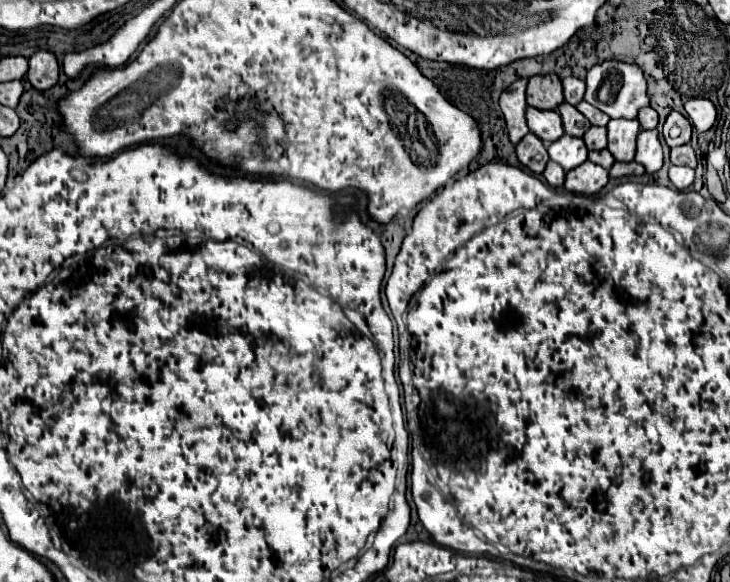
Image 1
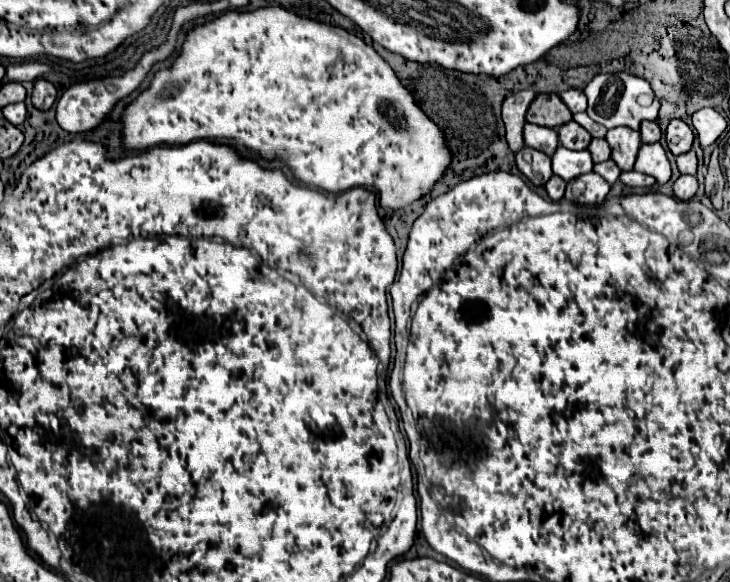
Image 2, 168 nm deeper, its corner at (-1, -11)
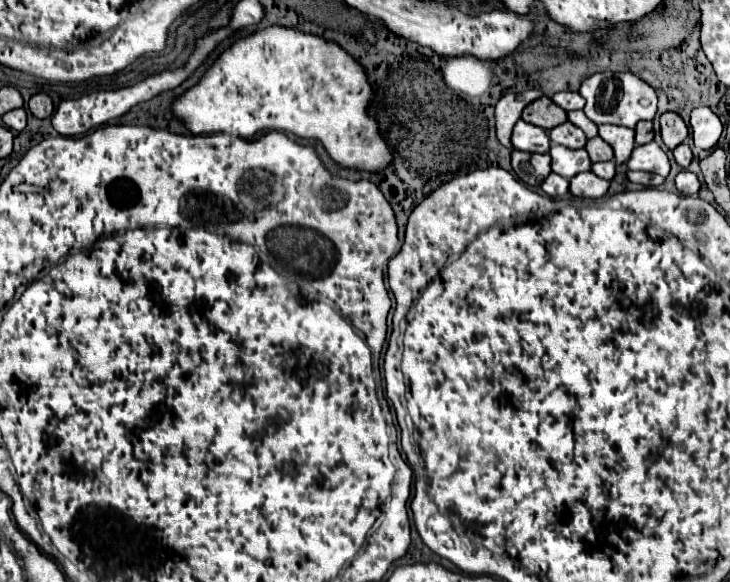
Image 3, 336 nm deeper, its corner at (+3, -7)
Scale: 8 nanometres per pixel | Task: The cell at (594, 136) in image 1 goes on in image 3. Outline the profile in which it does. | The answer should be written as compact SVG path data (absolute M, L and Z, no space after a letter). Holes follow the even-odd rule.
M596 136L596 138L592 138L592 140L586 142L586 152L590 154L590 160L592 160L592 162L614 160L614 152L612 152L612 148L610 148L600 136Z

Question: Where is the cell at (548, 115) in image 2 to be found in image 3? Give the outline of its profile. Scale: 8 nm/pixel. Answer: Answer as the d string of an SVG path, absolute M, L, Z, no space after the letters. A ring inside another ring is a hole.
M542 96L534 102L530 102L524 112L522 112L522 120L528 122L528 124L534 124L534 126L540 126L544 130L552 130L554 126L560 126L568 120L566 112L556 106L548 96Z

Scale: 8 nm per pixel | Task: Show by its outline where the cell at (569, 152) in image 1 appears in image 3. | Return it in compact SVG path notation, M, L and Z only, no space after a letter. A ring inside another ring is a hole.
M552 144L550 148L550 156L552 156L552 172L564 176L564 178L572 178L580 172L590 170L592 162L588 158L588 152L582 150L572 150L572 148L564 148L564 146L556 146Z

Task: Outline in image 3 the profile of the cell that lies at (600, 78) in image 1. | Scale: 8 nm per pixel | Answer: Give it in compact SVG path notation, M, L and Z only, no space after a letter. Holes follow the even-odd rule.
M598 72L586 78L580 86L586 100L584 114L596 124L618 124L634 128L640 120L652 120L656 114L656 92L650 84L632 72Z

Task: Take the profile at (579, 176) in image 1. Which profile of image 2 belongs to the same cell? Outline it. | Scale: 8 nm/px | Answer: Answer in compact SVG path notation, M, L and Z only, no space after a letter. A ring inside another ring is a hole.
M596 172L582 174L580 180L586 184L584 194L582 196L574 196L572 194L572 182L568 182L566 200L576 202L576 204L600 204L606 198L606 194L610 192L610 184L602 176L596 176Z

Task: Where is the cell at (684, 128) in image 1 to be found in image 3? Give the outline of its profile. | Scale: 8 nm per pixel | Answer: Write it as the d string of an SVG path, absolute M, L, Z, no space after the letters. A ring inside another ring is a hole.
M666 112L660 116L660 132L664 144L670 150L674 150L678 144L682 144L688 138L688 128L676 112Z

